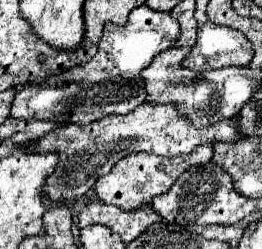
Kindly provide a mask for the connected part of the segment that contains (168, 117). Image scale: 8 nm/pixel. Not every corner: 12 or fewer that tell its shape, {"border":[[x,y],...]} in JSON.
{"border":[[174,103],[88,125],[68,123],[32,149],[58,151],[44,185],[72,203],[116,161],[186,155],[242,137],[238,117],[196,129]]}

